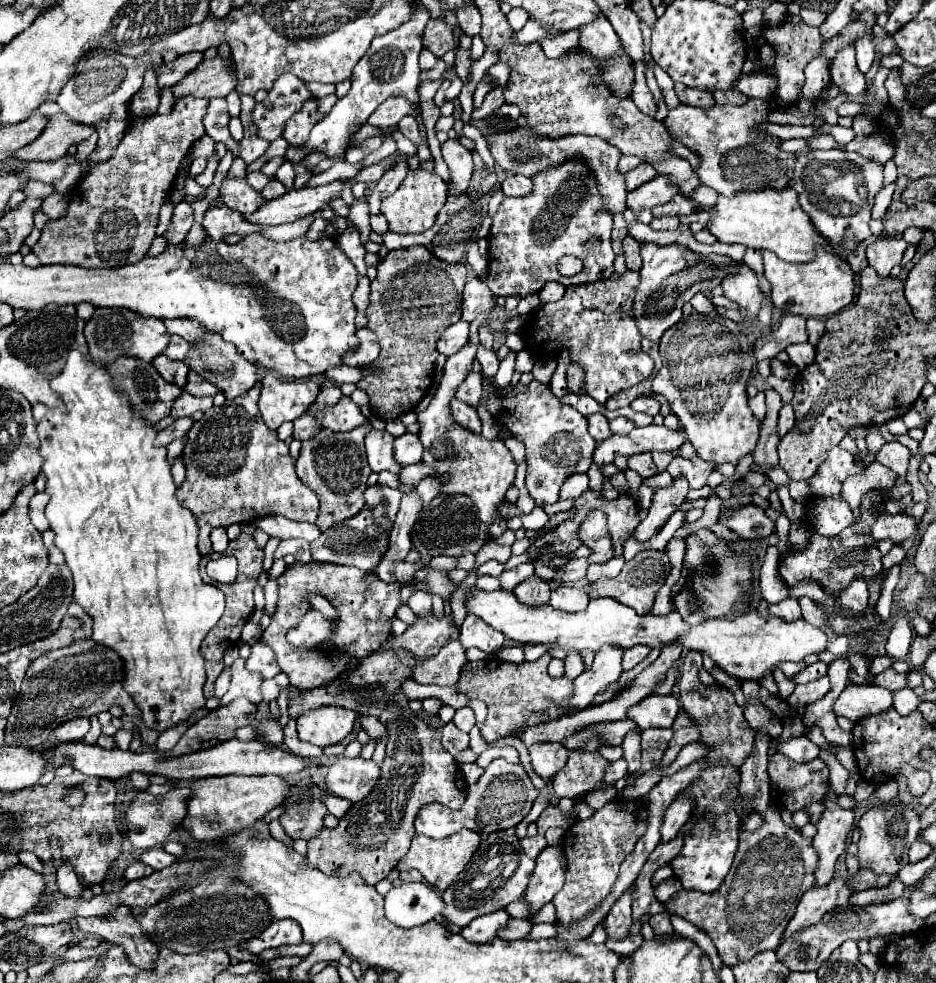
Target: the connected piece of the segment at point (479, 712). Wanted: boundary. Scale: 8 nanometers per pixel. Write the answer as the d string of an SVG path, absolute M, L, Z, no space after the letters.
M468 700L468 706L474 710L474 714L476 714L476 726L478 728L482 728L484 726L484 722L486 722L486 704L482 702L482 700Z

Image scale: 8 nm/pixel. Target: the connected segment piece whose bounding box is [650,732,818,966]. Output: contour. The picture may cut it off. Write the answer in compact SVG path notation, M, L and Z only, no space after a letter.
M758 732L748 760L740 767L739 793L744 798L754 798L754 810L764 814L766 822L756 832L742 832L738 852L730 874L714 894L696 890L680 890L668 900L666 912L650 916L650 926L656 936L668 934L668 916L678 914L688 922L704 928L714 940L718 954L726 966L734 966L738 960L750 960L762 950L776 950L782 934L794 916L798 898L814 886L814 870L818 866L818 854L812 848L812 840L786 826L770 802L770 780L766 772L770 736Z

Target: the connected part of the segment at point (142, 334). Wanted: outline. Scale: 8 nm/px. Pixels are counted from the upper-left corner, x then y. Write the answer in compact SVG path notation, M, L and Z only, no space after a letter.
M96 308L92 318L86 322L84 328L86 342L90 348L90 356L98 362L110 364L114 362L120 354L128 356L140 356L142 360L150 362L158 354L162 354L170 342L170 334L164 326L162 320L158 318L142 318L140 314L134 314L130 310L106 310L106 308Z

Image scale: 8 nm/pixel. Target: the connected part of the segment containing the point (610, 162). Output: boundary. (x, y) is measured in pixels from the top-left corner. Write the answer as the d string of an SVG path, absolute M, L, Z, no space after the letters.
M500 124L496 128L492 128L488 132L488 144L490 144L490 152L496 160L496 164L506 170L506 172L512 172L512 174L524 174L524 176L532 176L540 170L546 170L546 166L554 166L558 162L564 162L568 158L584 158L592 172L596 174L598 178L598 188L600 188L600 194L606 198L606 208L610 212L622 212L626 208L626 188L624 188L624 176L622 172L618 172L618 160L620 160L620 150L612 144L608 144L606 140L602 138L596 138L596 136L566 136L566 138L560 138L560 140L548 140L548 138L538 138L538 136L524 136L524 138L518 138L518 136L508 136L506 134L506 126Z

